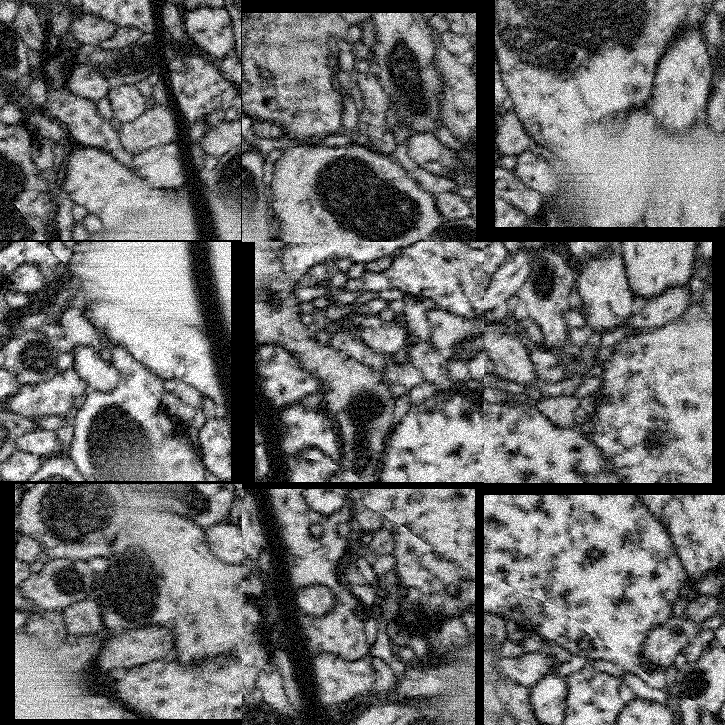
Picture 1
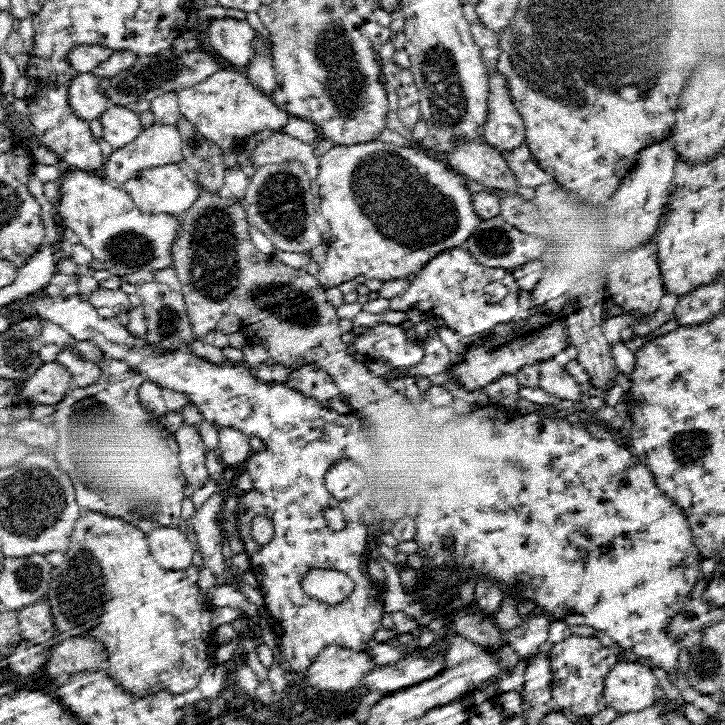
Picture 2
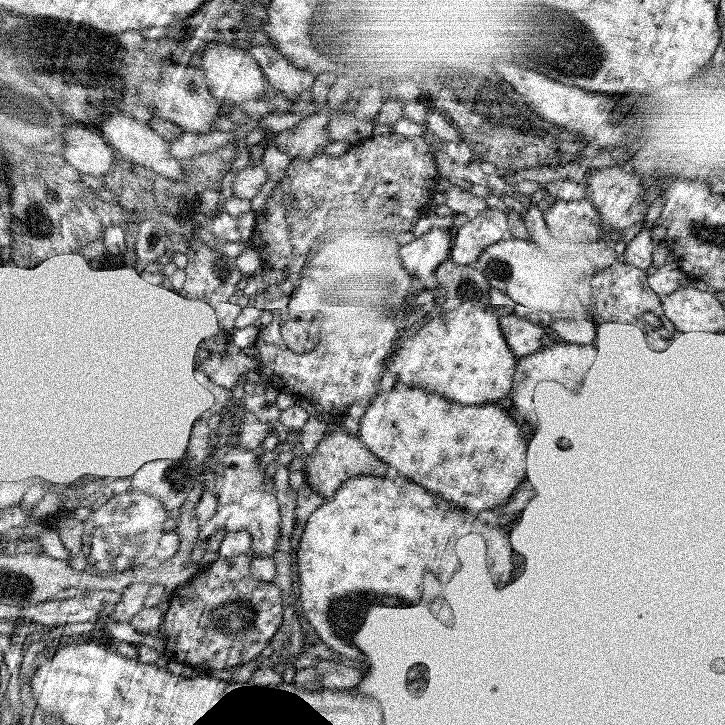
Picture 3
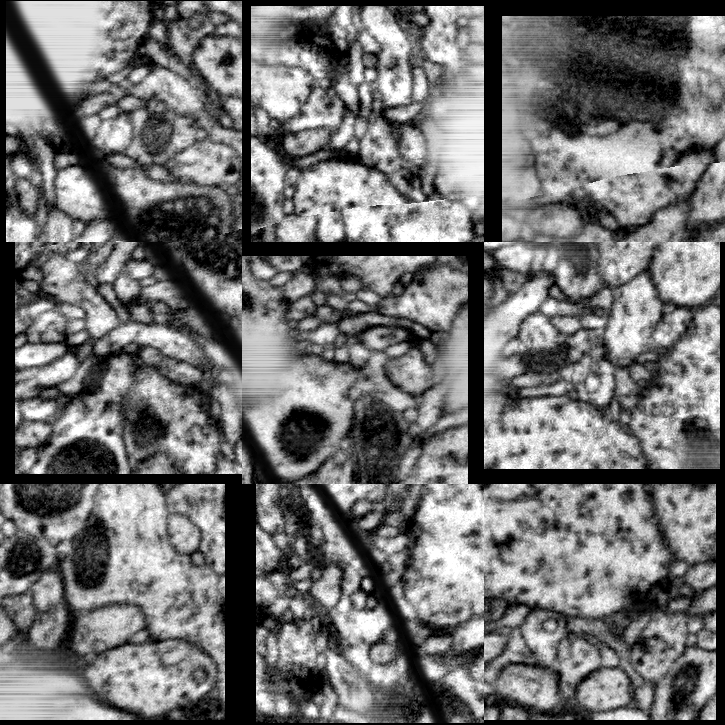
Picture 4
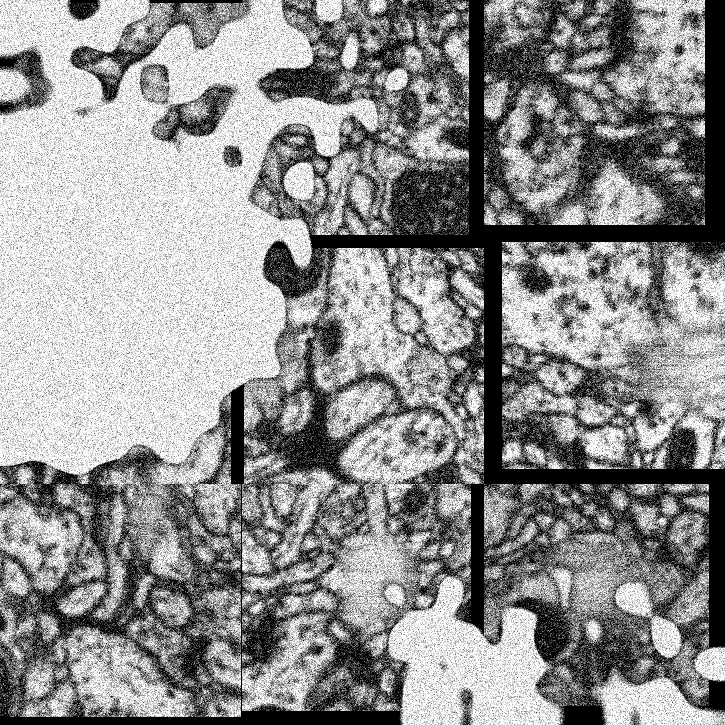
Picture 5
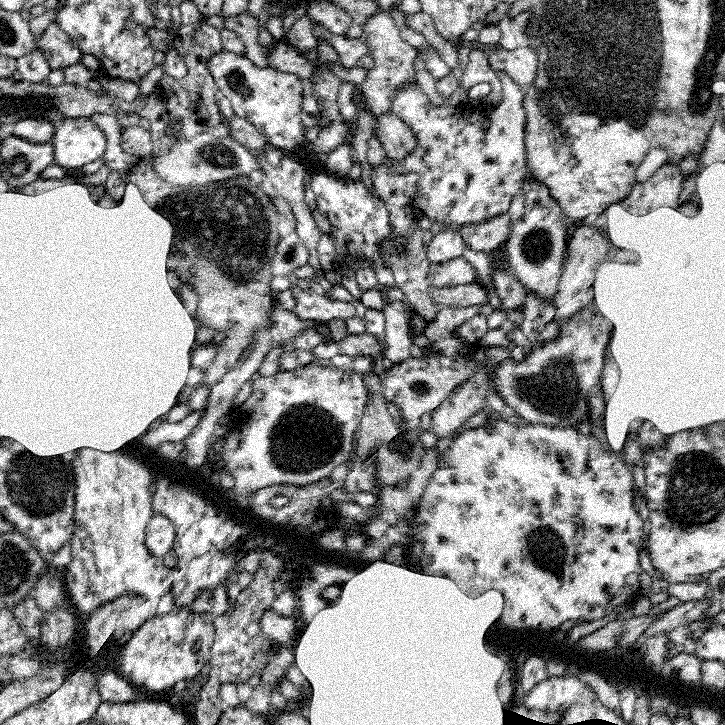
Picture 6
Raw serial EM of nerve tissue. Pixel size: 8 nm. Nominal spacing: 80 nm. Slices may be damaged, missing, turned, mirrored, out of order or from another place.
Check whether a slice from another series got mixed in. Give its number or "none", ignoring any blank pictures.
3

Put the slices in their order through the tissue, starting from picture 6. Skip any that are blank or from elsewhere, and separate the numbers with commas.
6, 5, 4, 1, 2

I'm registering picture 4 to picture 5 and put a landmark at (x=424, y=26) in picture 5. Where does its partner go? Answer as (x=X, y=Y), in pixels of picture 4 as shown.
(x=175, y=41)

